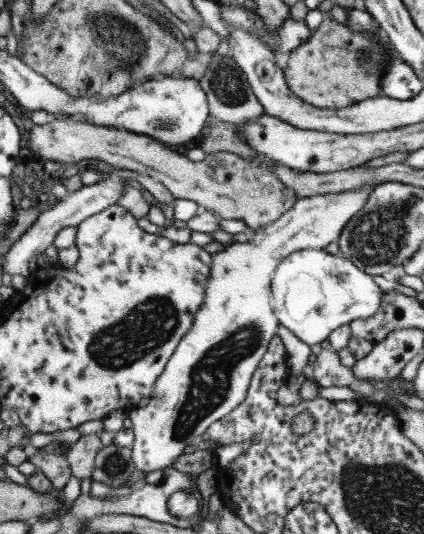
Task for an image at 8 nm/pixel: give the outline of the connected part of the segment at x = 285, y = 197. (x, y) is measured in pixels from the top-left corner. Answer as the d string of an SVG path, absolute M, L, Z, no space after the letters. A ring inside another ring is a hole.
M50 116L45 125L31 127L29 146L30 151L37 153L37 159L57 161L64 166L98 159L112 168L148 175L159 181L174 198L193 201L200 209L213 211L218 219L244 222L254 231L276 222L297 201L293 189L280 183L267 167L253 165L239 155L220 151L194 162L188 160L182 150L164 146L148 136L96 126L81 119Z

